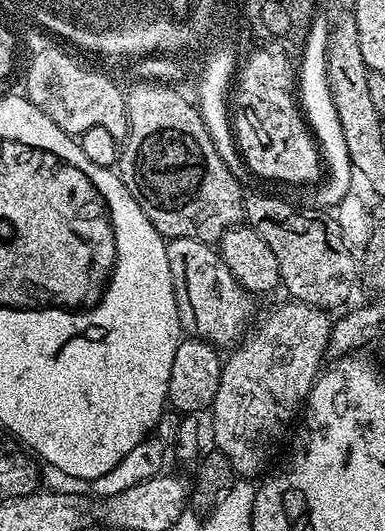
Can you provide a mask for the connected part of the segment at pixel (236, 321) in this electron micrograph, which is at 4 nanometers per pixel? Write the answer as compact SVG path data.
M170 238L165 247L182 331L218 348L229 348L239 343L255 318L254 295L242 288L235 276L231 276L220 253L210 243L190 238Z

